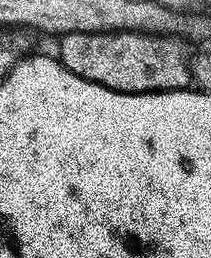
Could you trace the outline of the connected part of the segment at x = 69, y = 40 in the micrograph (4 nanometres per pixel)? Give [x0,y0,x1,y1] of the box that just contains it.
[57,32,192,92]

